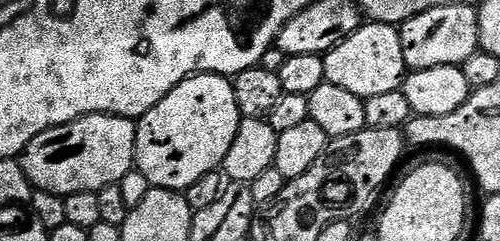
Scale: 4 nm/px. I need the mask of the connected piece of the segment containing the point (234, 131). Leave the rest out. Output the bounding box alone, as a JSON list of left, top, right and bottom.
[135,73,241,192]

